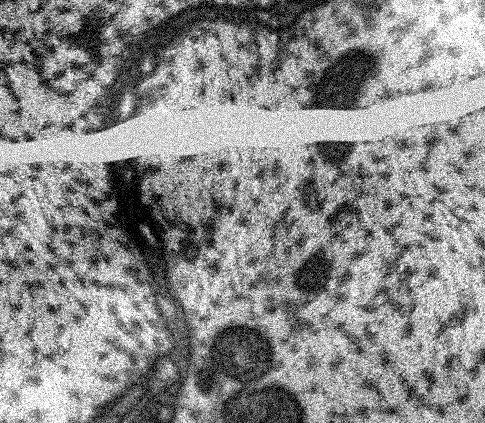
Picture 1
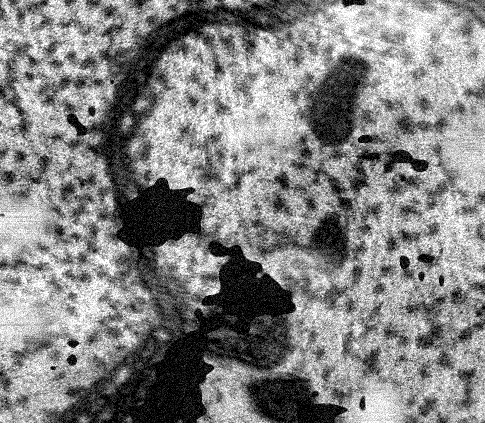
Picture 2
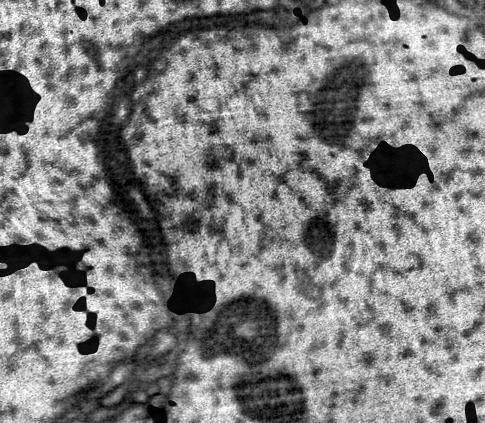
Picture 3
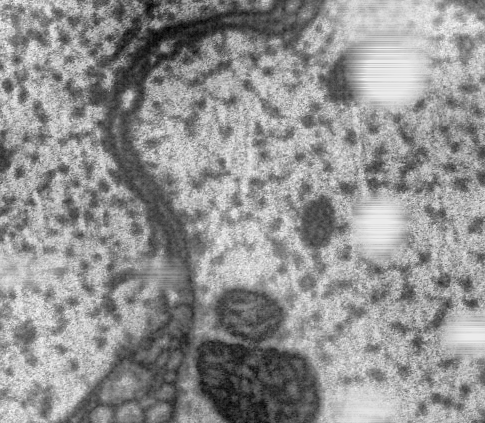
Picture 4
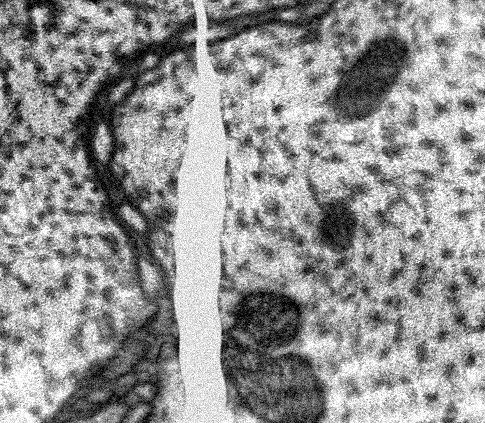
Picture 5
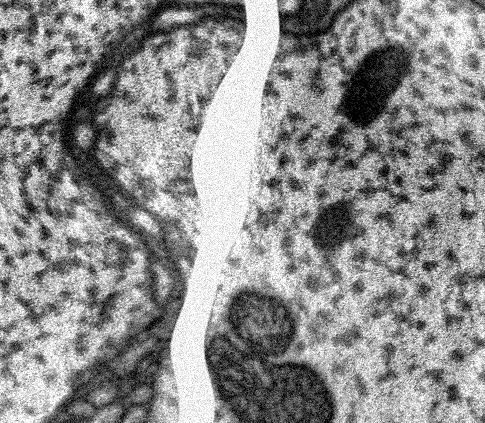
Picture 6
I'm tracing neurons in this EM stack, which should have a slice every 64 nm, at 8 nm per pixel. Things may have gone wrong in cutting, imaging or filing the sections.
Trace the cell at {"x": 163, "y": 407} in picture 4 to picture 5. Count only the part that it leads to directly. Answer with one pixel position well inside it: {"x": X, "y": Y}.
{"x": 137, "y": 418}

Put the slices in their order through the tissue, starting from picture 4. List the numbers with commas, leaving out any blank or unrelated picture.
4, 6, 5, 1, 3, 2

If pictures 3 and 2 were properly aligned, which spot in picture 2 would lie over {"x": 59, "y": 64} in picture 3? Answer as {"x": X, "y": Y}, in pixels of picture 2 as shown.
{"x": 52, "y": 78}

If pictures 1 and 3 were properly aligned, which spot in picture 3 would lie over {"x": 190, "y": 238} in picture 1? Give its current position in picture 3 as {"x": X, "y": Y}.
{"x": 192, "y": 203}

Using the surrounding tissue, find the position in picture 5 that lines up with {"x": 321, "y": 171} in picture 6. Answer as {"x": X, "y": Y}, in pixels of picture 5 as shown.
{"x": 304, "y": 161}

